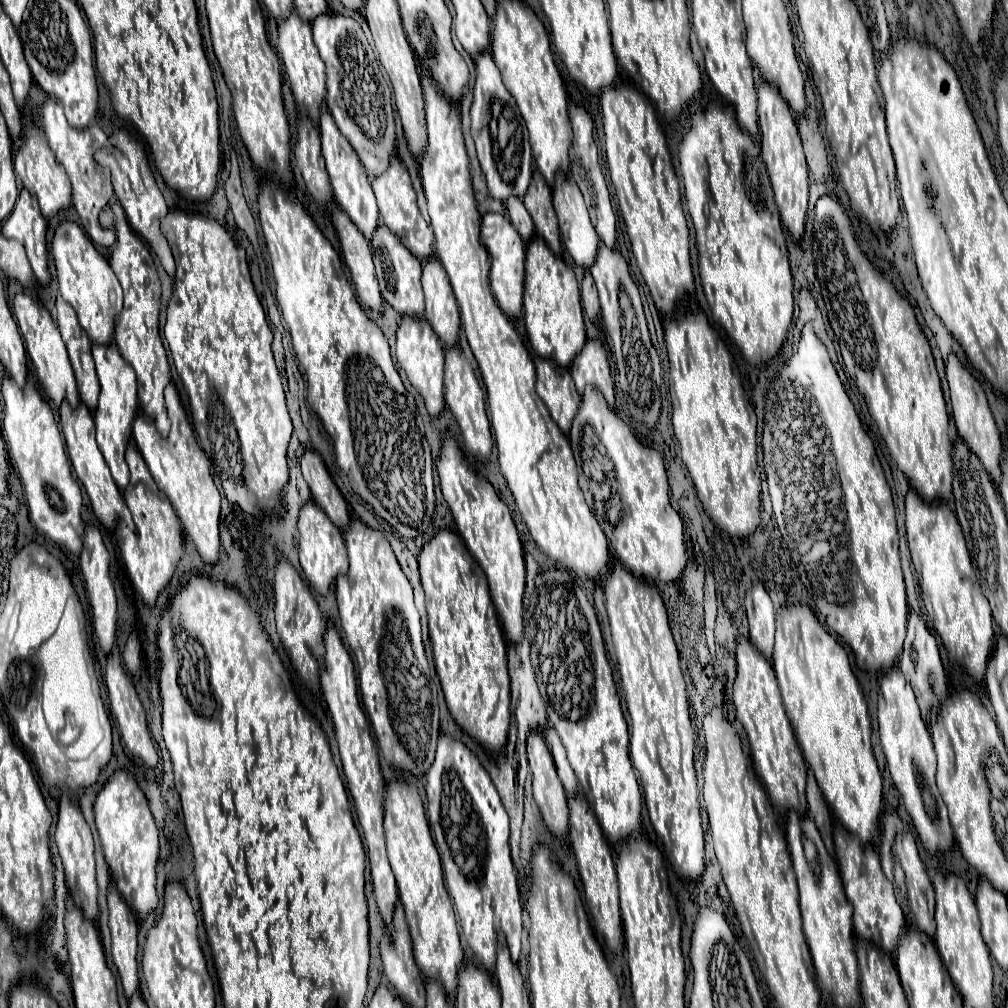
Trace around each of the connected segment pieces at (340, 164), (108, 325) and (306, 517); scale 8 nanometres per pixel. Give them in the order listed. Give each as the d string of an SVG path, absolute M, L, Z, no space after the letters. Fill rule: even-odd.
M323 106L319 130L321 130L323 158L327 162L327 172L329 172L331 186L333 186L333 200L351 218L351 222L363 232L363 236L367 240L371 240L371 234L373 234L373 230L377 228L377 222L379 222L379 208L377 208L371 184L367 180L367 174L363 172L363 166L359 164L359 158L355 156L355 150L351 148L351 144L347 144L347 140L343 140L343 136L339 136L339 128L335 128L335 122L331 120L325 106Z
M63 222L53 236L53 260L57 268L59 292L77 314L79 324L93 344L109 344L113 340L115 316L123 308L123 290L109 262L95 250L91 240L75 222Z
M307 502L301 508L301 516L299 516L299 564L303 568L305 578L309 580L309 584L319 592L319 594L327 594L331 582L339 576L347 572L347 552L345 552L345 542L343 542L343 534L339 528L335 528L335 524L331 524L331 520L327 520L327 514L315 504L315 502Z

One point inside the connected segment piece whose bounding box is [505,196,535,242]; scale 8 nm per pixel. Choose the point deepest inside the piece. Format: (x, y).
(520, 218)

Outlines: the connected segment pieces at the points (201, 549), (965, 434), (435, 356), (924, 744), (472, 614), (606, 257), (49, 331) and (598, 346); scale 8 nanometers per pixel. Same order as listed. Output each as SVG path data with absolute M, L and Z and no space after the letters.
M173 384L165 388L165 404L169 410L171 432L167 438L161 438L155 428L151 428L151 420L145 414L139 414L133 422L133 438L143 454L153 480L157 482L159 490L171 500L181 524L183 532L193 540L201 560L205 564L215 564L219 558L219 512L221 512L221 494L211 476L211 462L205 452L199 448L193 428L187 420L187 414L179 402L177 390Z
M953 354L947 360L947 382L949 382L951 408L953 408L953 420L955 420L955 426L957 426L957 434L969 446L969 450L977 454L977 458L981 460L983 468L991 476L993 484L999 486L999 480L1001 480L1001 466L999 466L999 462L1001 462L1003 444L1001 444L1001 436L997 432L995 420L991 416L985 392L983 392L981 384L971 376L971 372Z
M403 316L399 328L397 328L397 342L395 342L395 354L399 366L405 370L411 386L421 394L425 400L425 408L431 418L437 418L443 408L443 346L439 344L439 338L431 332L427 320L423 318L411 318Z
M891 668L881 680L877 718L879 718L879 740L883 754L887 758L887 768L895 782L895 788L903 798L905 810L911 816L911 822L917 830L923 848L931 854L945 850L947 846L953 844L953 836L947 820L947 808L935 784L935 752L931 736L927 732L923 718L919 716L915 694L897 668Z
M439 530L419 554L429 614L429 636L447 708L463 732L473 736L487 752L499 754L507 742L509 730L507 652L495 610L491 608L485 616L475 610L477 580L473 564L475 560L451 530Z
M599 244L599 260L595 260L589 272L599 292L603 326L611 336L611 354L617 366L617 386L621 390L629 390L629 384L625 378L627 364L621 354L621 308L619 308L621 274L627 272L627 262L619 258L617 250L609 250L605 244Z
M23 292L17 294L13 300L13 314L17 318L17 326L19 326L19 332L25 340L27 354L35 366L37 380L43 386L45 394L55 404L61 404L63 400L67 400L71 408L77 408L79 406L79 394L77 394L77 386L75 386L75 378L73 378L73 368L69 364L69 356L67 356L65 344L59 336L59 330L55 328L55 324L51 320L51 314L45 310L45 306L41 302L33 300L31 296L27 296Z
M587 340L571 364L571 376L579 394L583 394L587 386L595 386L605 396L607 404L611 408L615 406L615 384L611 378L609 354L601 340Z

